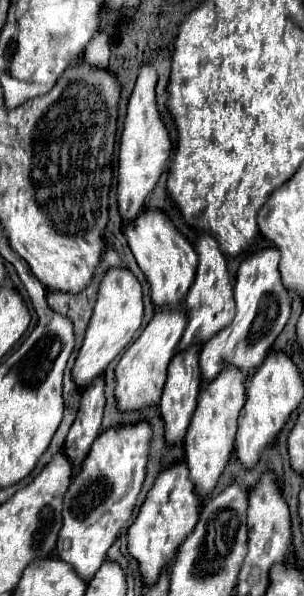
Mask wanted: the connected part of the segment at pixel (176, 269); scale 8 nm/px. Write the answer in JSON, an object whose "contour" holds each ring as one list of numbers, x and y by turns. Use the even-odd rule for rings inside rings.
{"contour":[[145,209,145,213,141,213,133,225,123,227,123,233,139,269,149,281,153,303,165,307,181,305,195,277,197,255,187,237,173,225,171,217,163,209]]}

